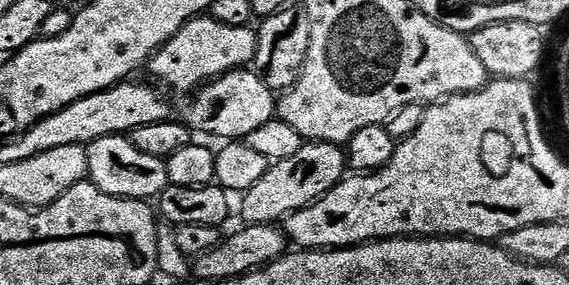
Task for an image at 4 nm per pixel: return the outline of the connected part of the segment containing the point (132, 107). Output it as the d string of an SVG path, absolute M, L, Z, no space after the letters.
M122 83L102 93L92 93L35 124L25 133L17 134L17 160L31 159L35 155L43 155L43 151L55 151L55 147L71 147L83 145L88 147L93 141L104 137L132 134L139 127L147 127L147 123L159 123L170 120L169 105L149 85L133 85Z

